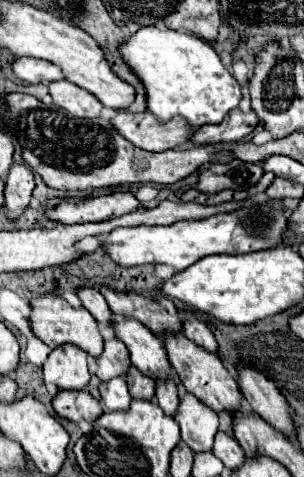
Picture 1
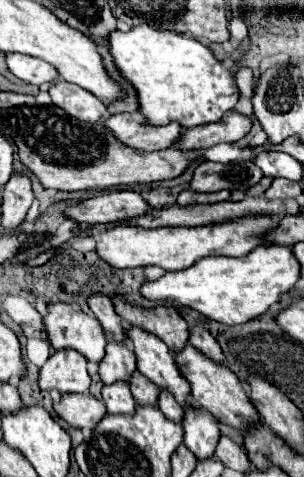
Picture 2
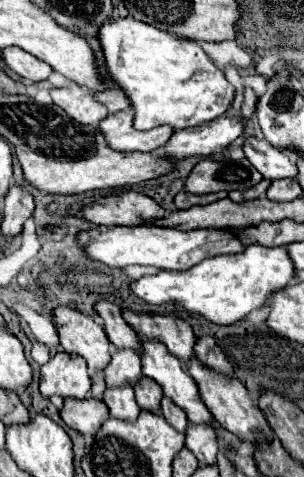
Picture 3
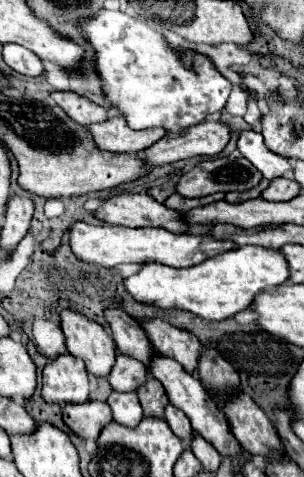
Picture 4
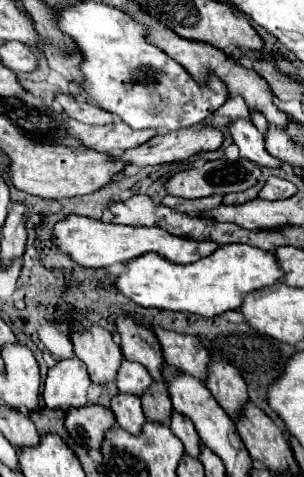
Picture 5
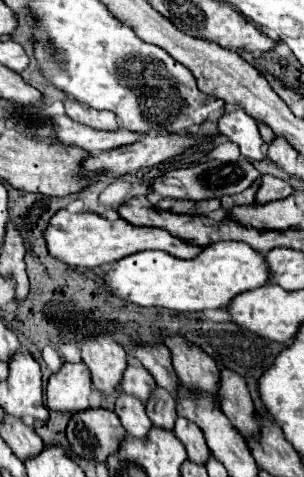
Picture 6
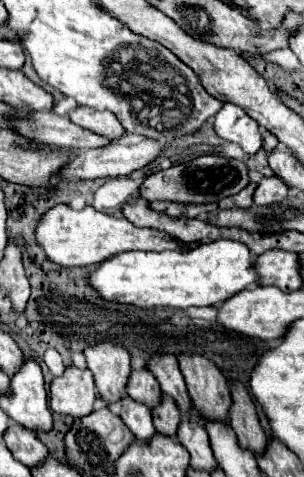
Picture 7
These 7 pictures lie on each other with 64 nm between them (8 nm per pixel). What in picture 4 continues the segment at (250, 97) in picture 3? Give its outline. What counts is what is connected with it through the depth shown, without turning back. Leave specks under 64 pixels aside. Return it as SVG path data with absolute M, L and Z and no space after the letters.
M248 100L248 112L246 112L244 120L246 120L248 124L252 124L252 126L258 126L258 124L260 124L260 118L262 118L262 112L260 112L258 104L256 104L254 100Z

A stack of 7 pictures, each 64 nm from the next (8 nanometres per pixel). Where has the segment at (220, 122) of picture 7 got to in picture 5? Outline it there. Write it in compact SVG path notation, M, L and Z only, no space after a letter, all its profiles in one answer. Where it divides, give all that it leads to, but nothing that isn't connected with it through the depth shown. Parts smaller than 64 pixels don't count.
M236 118L228 124L228 132L232 134L234 144L240 148L240 156L252 160L262 168L276 168L282 166L280 160L268 156L264 148L264 136L256 130L250 118Z

